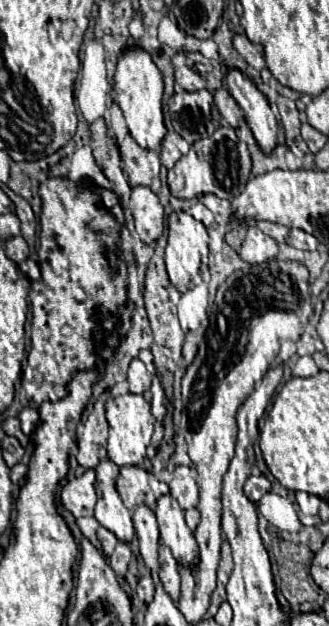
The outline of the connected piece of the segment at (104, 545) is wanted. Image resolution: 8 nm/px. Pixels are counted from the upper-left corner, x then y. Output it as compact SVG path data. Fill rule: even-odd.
M99 526L99 530L97 530L97 538L99 538L99 542L101 542L101 554L103 554L105 558L109 558L109 556L113 554L115 546L117 546L117 538L115 538L109 530L105 530L105 528L101 528L101 526Z

